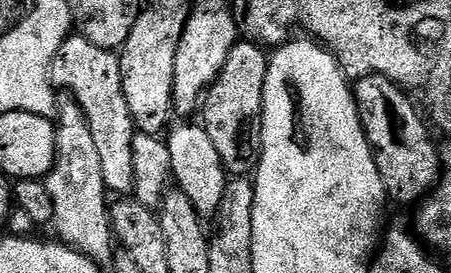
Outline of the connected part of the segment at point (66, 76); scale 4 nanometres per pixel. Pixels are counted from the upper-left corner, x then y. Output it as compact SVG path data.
M71 34L67 40L63 40L54 55L54 61L50 63L50 79L59 89L73 96L80 110L84 110L92 138L96 141L96 150L100 154L100 174L104 174L107 193L126 198L134 190L132 142L136 129L132 114L128 114L128 101L124 98L124 82L120 78L118 58L117 51L92 46L92 42L83 36Z

